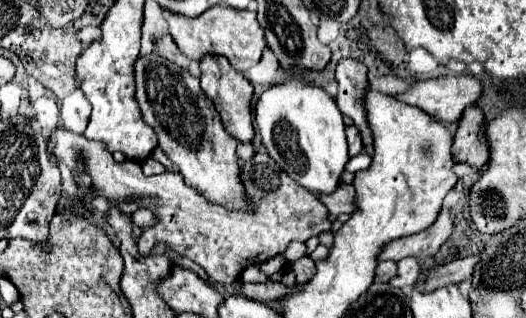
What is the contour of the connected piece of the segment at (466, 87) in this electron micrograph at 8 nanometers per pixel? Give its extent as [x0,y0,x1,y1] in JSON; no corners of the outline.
[397,76,481,122]

